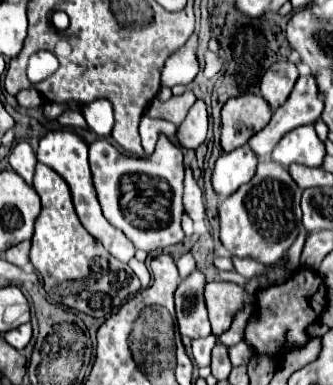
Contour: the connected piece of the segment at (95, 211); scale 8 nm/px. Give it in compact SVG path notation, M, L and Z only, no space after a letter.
M63 128L52 130L51 133L47 133L47 135L39 141L37 159L39 159L39 163L43 163L43 165L51 167L53 171L57 171L57 173L67 181L67 185L71 187L75 211L77 211L81 223L85 223L85 229L87 229L97 241L101 241L103 247L105 247L115 259L119 259L119 261L123 261L123 263L129 263L129 261L135 257L135 247L133 247L133 243L131 243L119 229L113 229L113 227L105 221L105 217L103 217L103 213L101 213L101 205L99 205L99 201L97 201L93 183L91 183L91 171L89 171L89 163L87 163L87 145L85 145L85 141L74 131L63 130Z

